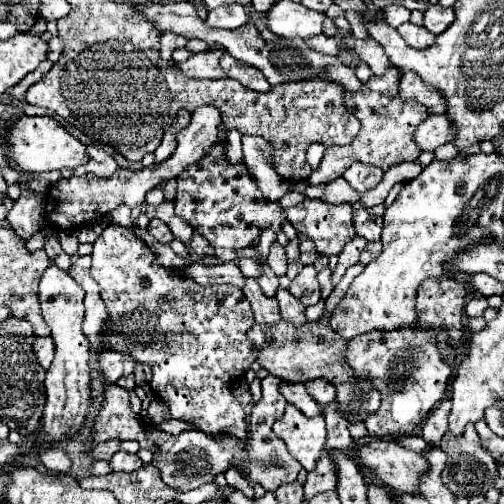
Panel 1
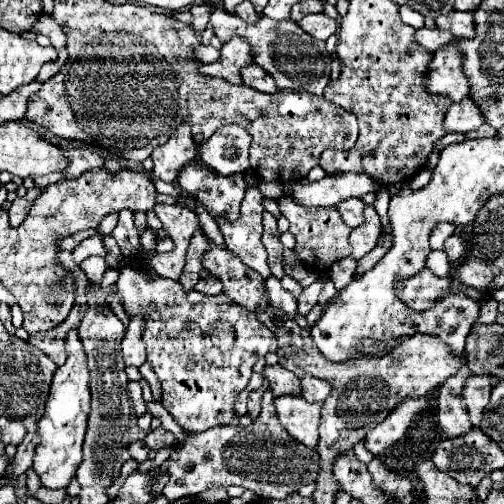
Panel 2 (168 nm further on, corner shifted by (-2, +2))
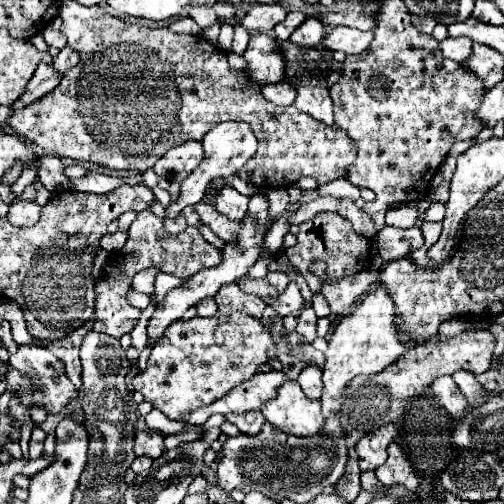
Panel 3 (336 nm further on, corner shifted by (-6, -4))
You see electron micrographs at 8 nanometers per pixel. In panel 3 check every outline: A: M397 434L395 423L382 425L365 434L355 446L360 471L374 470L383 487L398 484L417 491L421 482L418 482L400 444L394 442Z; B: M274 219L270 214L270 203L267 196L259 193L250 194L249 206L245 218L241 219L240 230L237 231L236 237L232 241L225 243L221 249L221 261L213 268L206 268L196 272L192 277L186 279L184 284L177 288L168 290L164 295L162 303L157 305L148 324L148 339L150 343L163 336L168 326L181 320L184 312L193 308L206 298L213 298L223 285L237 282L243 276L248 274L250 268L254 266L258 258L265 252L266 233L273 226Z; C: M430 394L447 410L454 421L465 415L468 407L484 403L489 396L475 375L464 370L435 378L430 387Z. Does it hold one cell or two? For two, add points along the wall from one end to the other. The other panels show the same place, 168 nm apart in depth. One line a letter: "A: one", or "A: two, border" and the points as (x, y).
A: two, border (393, 440), (387, 446), (386, 458), (374, 470)
B: one
C: two, border (451, 375), (450, 377), (469, 406)

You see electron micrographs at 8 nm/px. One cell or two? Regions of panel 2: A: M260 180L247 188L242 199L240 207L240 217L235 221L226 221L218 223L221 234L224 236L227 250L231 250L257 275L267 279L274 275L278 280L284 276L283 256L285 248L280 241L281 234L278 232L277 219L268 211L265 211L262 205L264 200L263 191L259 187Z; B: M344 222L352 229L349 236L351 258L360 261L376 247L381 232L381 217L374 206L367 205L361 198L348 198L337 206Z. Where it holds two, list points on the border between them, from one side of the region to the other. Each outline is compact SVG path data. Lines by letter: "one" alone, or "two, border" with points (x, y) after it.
A: two, border (265, 211), (262, 217), (261, 241), (266, 252), (266, 261), (272, 274)
B: two, border (367, 205), (363, 210), (364, 220), (352, 229)

